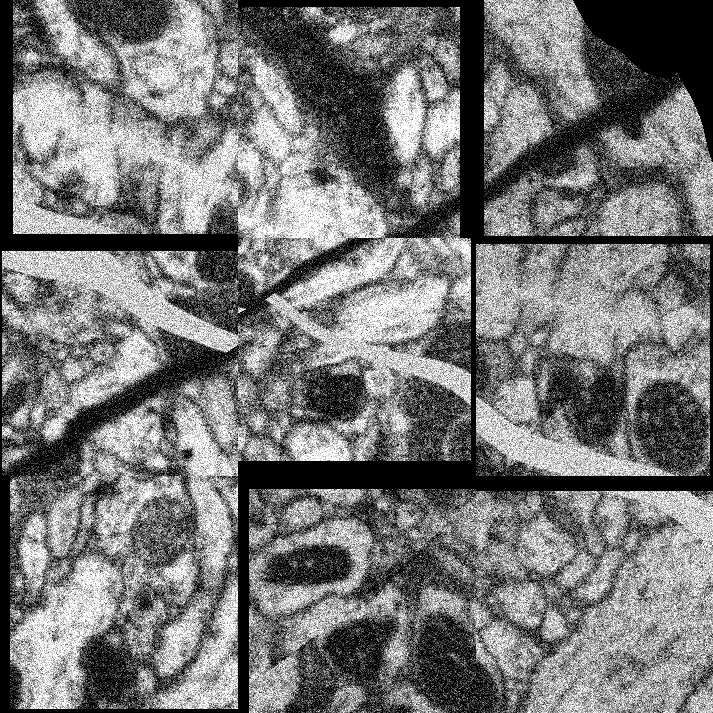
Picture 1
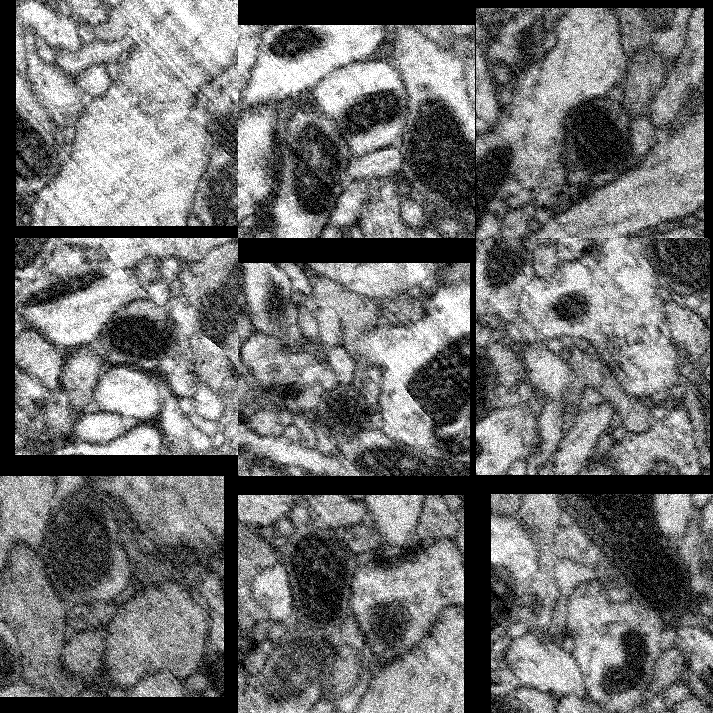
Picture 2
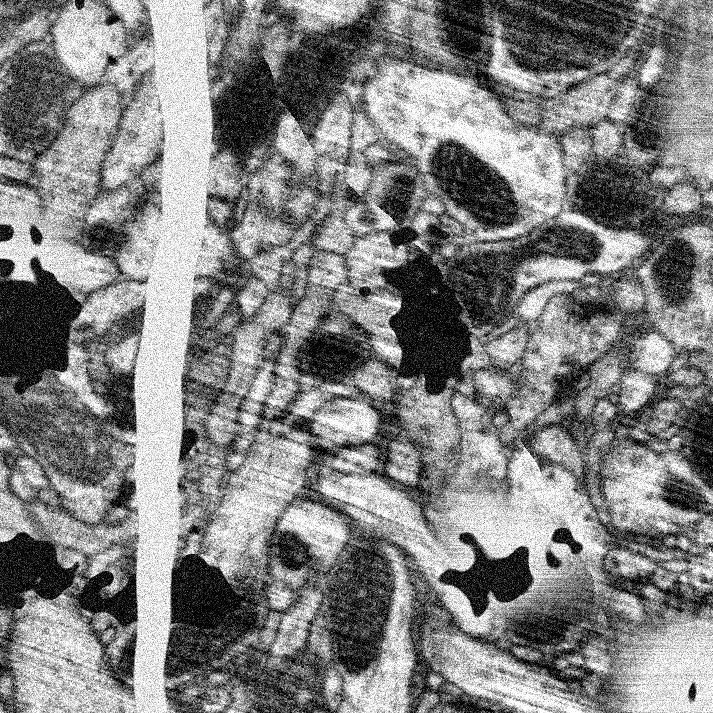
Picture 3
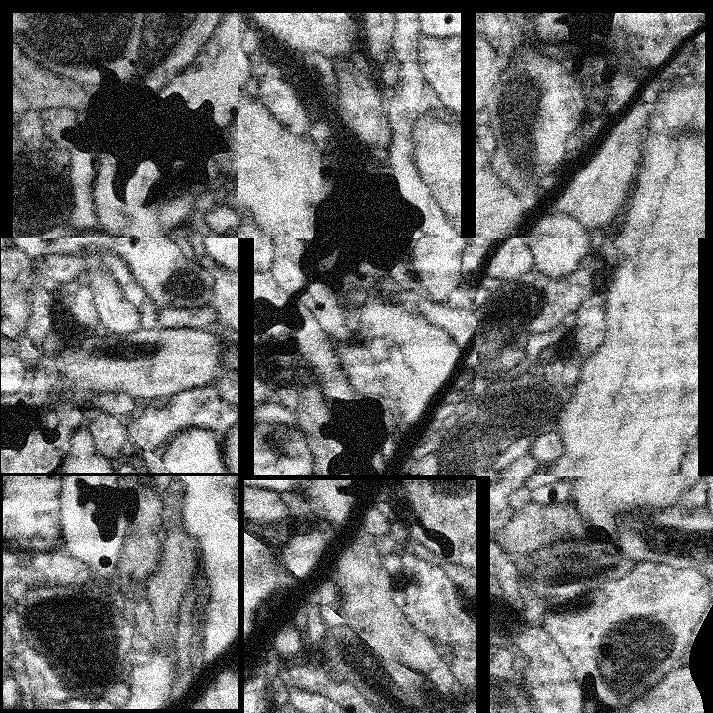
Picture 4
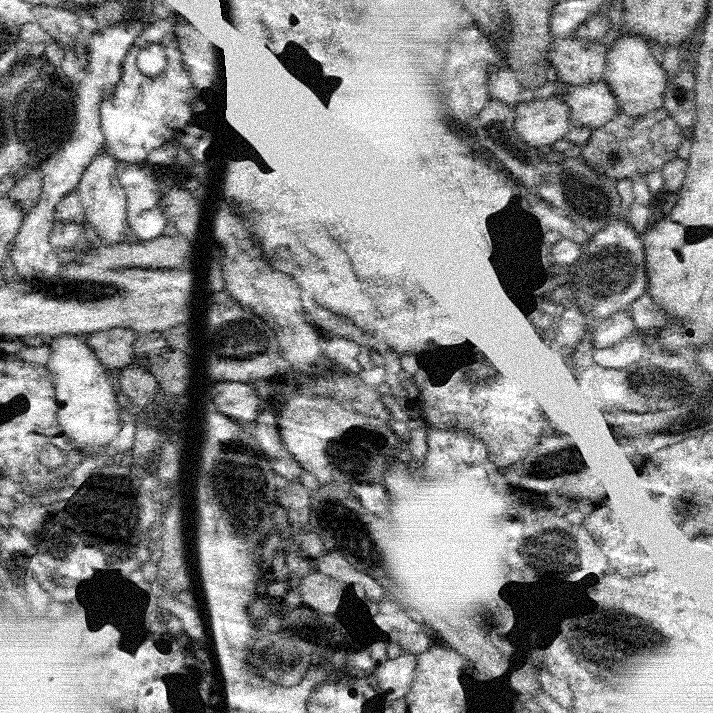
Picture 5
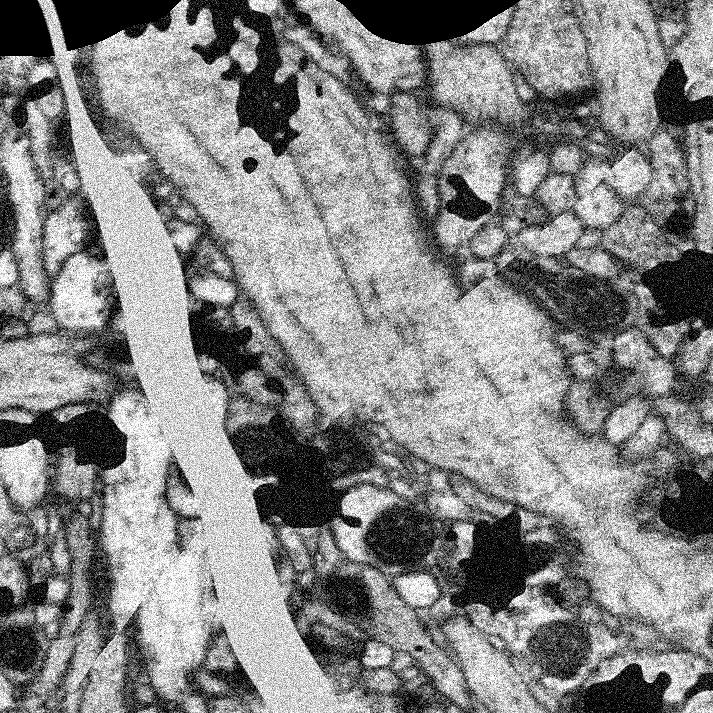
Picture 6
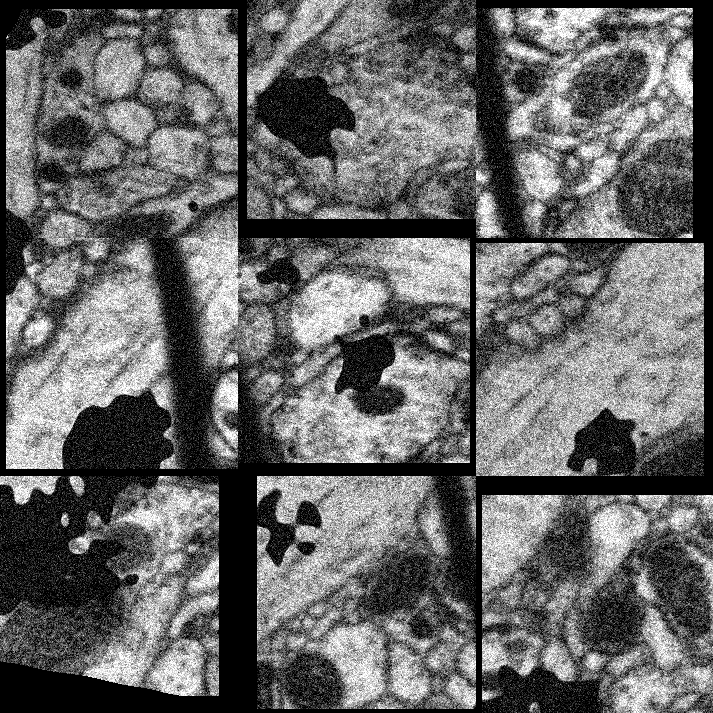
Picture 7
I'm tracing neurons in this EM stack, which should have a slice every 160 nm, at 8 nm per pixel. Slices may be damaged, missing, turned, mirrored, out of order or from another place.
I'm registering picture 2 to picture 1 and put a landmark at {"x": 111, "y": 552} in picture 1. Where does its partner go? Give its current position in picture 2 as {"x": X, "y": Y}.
{"x": 602, "y": 34}

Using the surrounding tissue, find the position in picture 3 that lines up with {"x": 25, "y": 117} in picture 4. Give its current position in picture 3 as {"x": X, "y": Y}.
{"x": 612, "y": 118}

